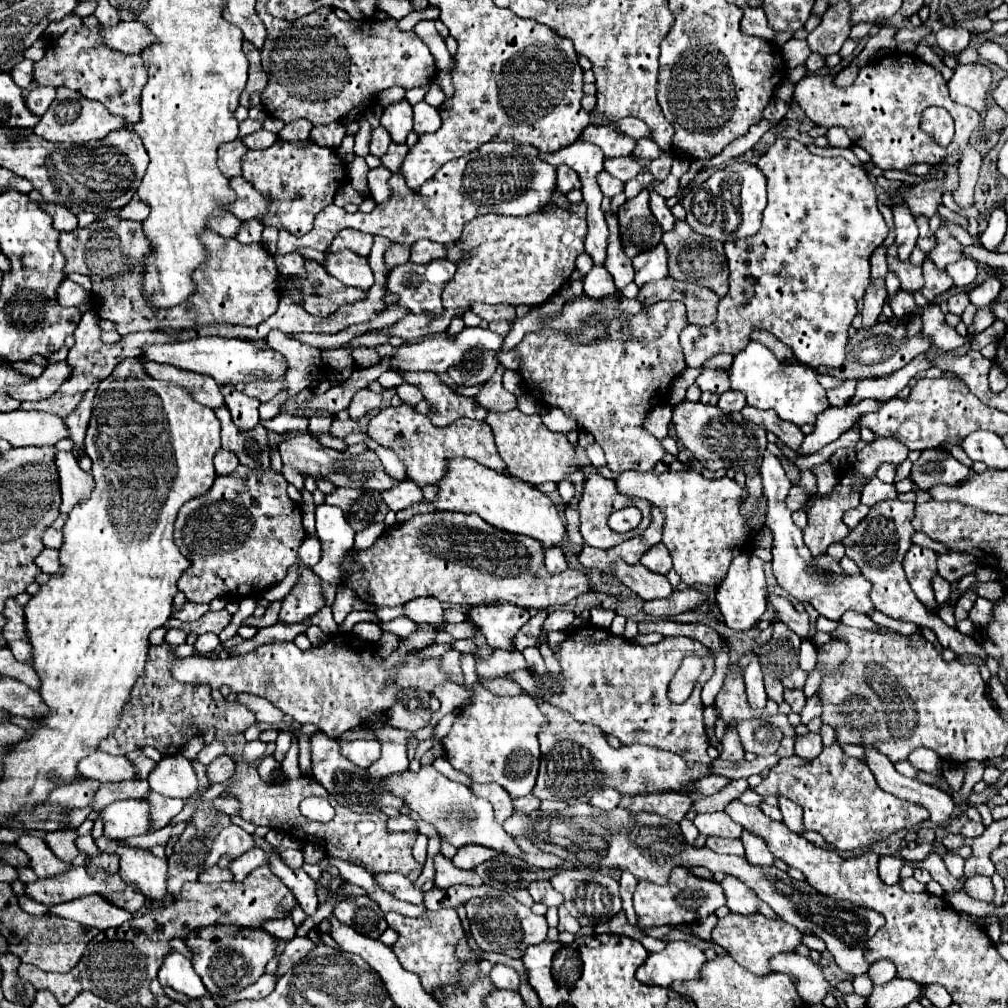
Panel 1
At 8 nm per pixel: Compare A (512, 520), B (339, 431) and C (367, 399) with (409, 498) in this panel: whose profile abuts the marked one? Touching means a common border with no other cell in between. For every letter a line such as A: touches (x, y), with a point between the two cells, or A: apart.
A: touches (410, 506)
B: apart
C: apart

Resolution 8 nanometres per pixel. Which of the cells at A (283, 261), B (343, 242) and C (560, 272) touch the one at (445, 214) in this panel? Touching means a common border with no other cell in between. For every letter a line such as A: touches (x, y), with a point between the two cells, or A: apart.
A: touches (286, 253)
B: touches (349, 228)
C: touches (498, 214)

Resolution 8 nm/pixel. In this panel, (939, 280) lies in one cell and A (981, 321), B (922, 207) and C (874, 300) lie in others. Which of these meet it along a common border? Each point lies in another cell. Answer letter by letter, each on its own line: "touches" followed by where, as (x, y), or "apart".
A: apart
B: apart
C: apart

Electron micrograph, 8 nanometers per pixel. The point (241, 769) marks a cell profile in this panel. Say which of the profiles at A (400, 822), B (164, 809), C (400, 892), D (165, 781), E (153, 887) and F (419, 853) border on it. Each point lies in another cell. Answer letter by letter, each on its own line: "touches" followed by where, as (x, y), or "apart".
A: touches (398, 831)
B: apart
C: touches (397, 873)
D: apart
E: apart
F: touches (412, 853)

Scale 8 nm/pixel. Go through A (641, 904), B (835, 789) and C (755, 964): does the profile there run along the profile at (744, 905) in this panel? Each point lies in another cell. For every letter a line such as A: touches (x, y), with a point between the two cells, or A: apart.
A: touches (723, 893)
B: apart
C: touches (743, 914)

